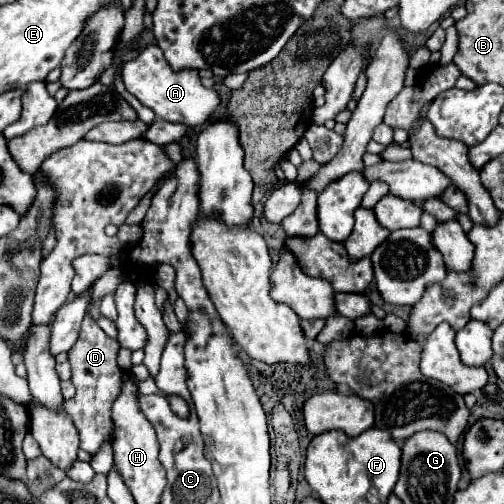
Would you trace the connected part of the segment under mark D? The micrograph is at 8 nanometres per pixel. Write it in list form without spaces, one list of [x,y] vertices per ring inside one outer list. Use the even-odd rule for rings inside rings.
[[[84,316],[80,336],[76,344],[68,350],[68,362],[72,366],[72,382],[76,386],[76,396],[64,402],[64,410],[70,414],[78,434],[80,434],[80,448],[96,454],[106,440],[112,440],[114,424],[112,424],[112,402],[120,396],[124,384],[124,370],[116,364],[116,354],[120,346],[116,338],[110,338],[94,318]]]

